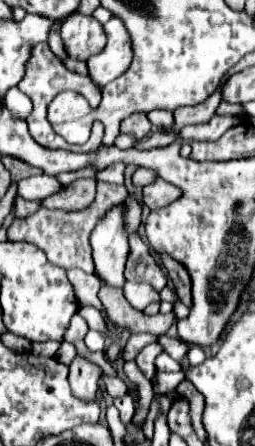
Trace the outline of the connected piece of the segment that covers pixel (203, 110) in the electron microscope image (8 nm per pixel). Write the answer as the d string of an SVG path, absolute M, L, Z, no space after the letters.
M222 84L202 104L178 108L174 112L174 124L170 128L166 128L166 132L178 132L186 124L204 124L204 122L208 122L216 114L216 108L218 108L220 102L222 102Z

